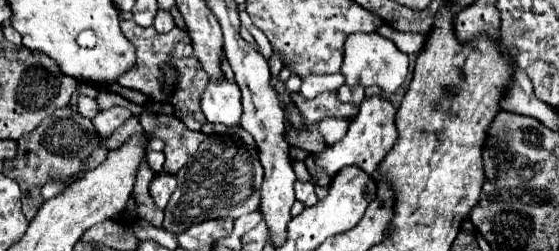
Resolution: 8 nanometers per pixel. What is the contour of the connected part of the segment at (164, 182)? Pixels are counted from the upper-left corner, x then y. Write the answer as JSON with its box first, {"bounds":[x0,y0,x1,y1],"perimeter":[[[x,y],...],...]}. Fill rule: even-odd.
{"bounds":[150,171,174,209],"perimeter":[[[160,171],[158,175],[152,177],[150,181],[150,197],[154,199],[154,203],[164,209],[166,207],[166,201],[170,199],[170,193],[174,193],[174,175],[166,173],[166,171]]]}

